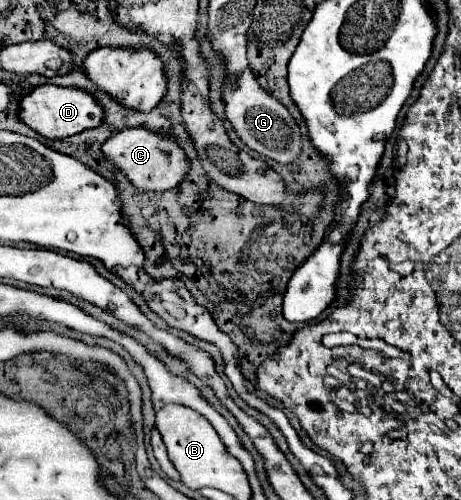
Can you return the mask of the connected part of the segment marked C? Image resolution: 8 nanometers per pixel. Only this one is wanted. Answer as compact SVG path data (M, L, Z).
M133 127L133 129L119 131L117 135L109 137L103 143L101 151L115 169L125 173L125 177L131 181L137 193L157 193L157 191L173 189L181 183L181 179L185 177L189 169L185 153L177 147L173 139L161 139L159 135L147 131L145 127Z

